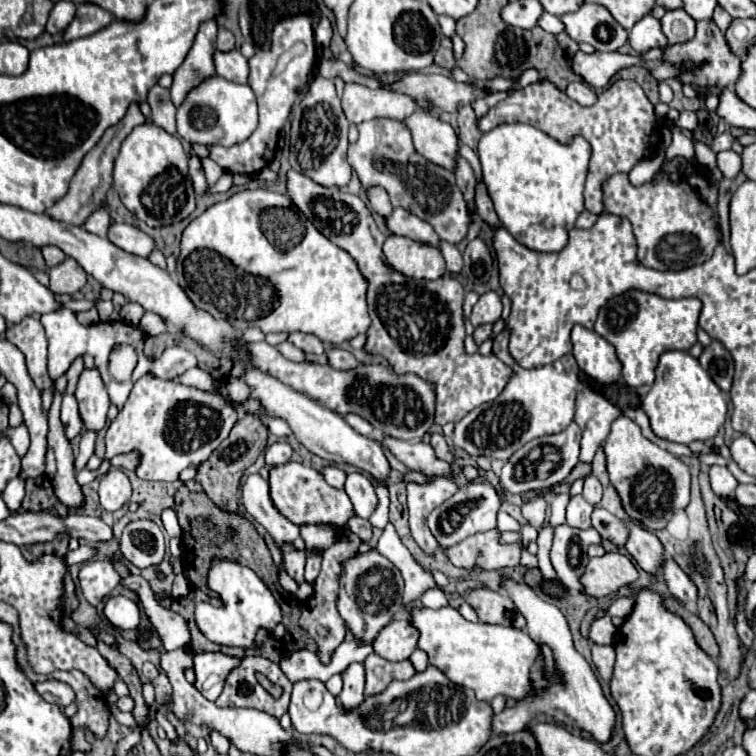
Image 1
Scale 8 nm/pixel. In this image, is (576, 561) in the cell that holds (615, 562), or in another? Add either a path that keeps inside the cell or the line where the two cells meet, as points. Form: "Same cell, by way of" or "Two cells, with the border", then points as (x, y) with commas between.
Two cells, with the border (584, 594), (584, 586), (580, 579), (584, 576), (584, 573), (586, 572), (589, 563), (589, 558)

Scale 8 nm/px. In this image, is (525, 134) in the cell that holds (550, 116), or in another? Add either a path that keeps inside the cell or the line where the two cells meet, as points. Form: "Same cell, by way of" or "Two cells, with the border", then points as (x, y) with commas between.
Two cells, with the border (486, 133), (495, 129), (498, 125), (516, 124), (518, 122), (533, 125), (564, 145), (572, 143), (574, 137), (580, 136), (584, 138)

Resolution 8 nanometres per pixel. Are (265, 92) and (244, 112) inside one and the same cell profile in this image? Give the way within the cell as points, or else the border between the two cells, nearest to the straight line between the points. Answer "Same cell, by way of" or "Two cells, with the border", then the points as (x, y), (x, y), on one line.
Two cells, with the border (225, 147), (246, 141), (258, 126), (259, 109), (257, 108), (256, 94), (252, 91), (250, 85), (247, 84)

